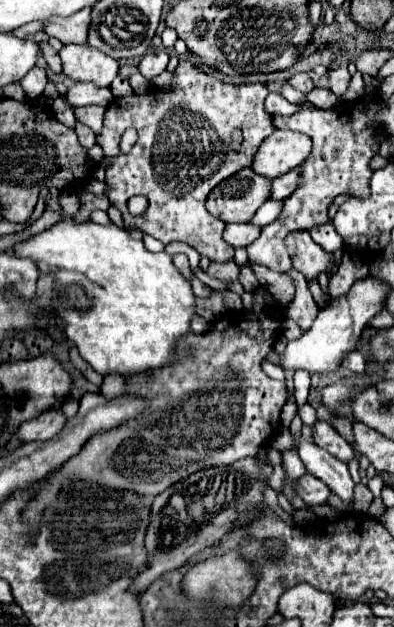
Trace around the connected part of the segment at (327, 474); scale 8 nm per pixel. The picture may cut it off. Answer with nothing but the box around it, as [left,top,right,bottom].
[298,439,354,505]

